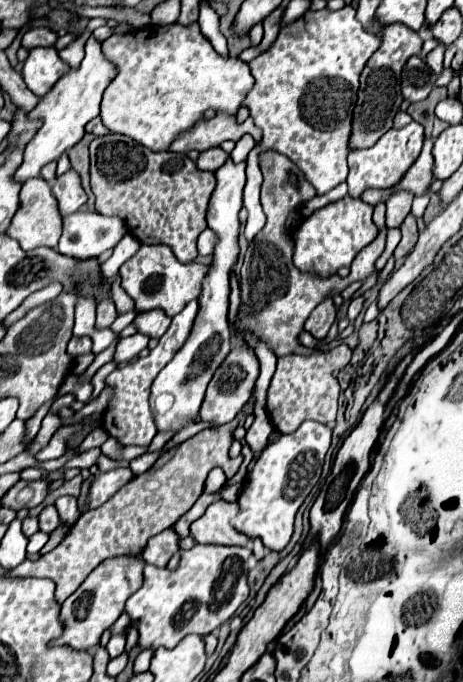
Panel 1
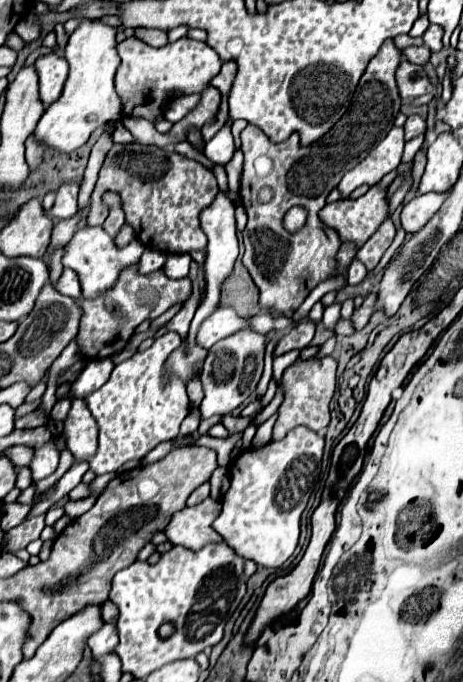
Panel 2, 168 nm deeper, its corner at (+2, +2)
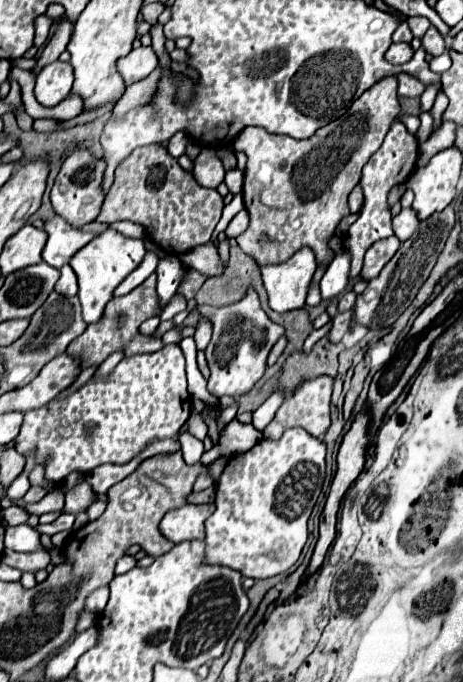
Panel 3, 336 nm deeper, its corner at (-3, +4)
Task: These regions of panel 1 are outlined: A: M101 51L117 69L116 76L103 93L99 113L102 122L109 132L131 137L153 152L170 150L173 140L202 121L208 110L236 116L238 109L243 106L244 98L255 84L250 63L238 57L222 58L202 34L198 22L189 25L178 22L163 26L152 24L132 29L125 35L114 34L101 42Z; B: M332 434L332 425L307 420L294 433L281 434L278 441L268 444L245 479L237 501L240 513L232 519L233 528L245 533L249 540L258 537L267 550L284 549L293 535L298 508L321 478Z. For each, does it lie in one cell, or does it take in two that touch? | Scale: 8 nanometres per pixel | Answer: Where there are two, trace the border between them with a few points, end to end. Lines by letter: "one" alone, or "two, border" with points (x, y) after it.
A: one
B: one

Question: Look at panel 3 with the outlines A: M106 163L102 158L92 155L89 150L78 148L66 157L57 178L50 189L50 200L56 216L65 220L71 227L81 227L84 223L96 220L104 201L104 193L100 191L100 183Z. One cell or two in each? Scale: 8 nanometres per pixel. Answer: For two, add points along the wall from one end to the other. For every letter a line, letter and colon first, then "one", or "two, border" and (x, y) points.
A: one

